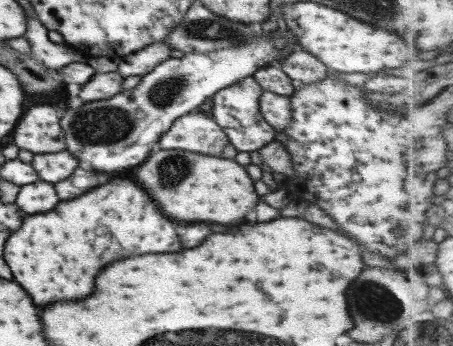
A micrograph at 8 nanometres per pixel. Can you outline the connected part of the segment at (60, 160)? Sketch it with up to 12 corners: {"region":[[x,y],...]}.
{"region":[[63,150],[32,154],[30,165],[41,180],[59,182],[77,168]]}

